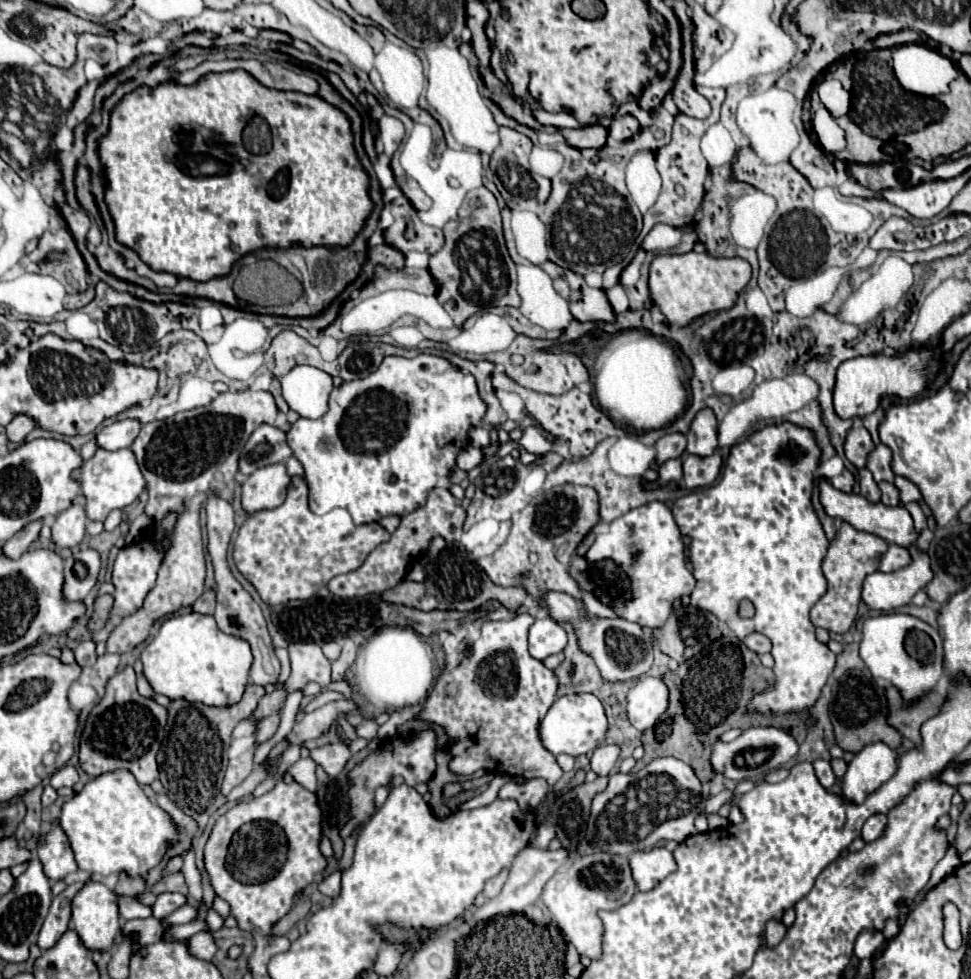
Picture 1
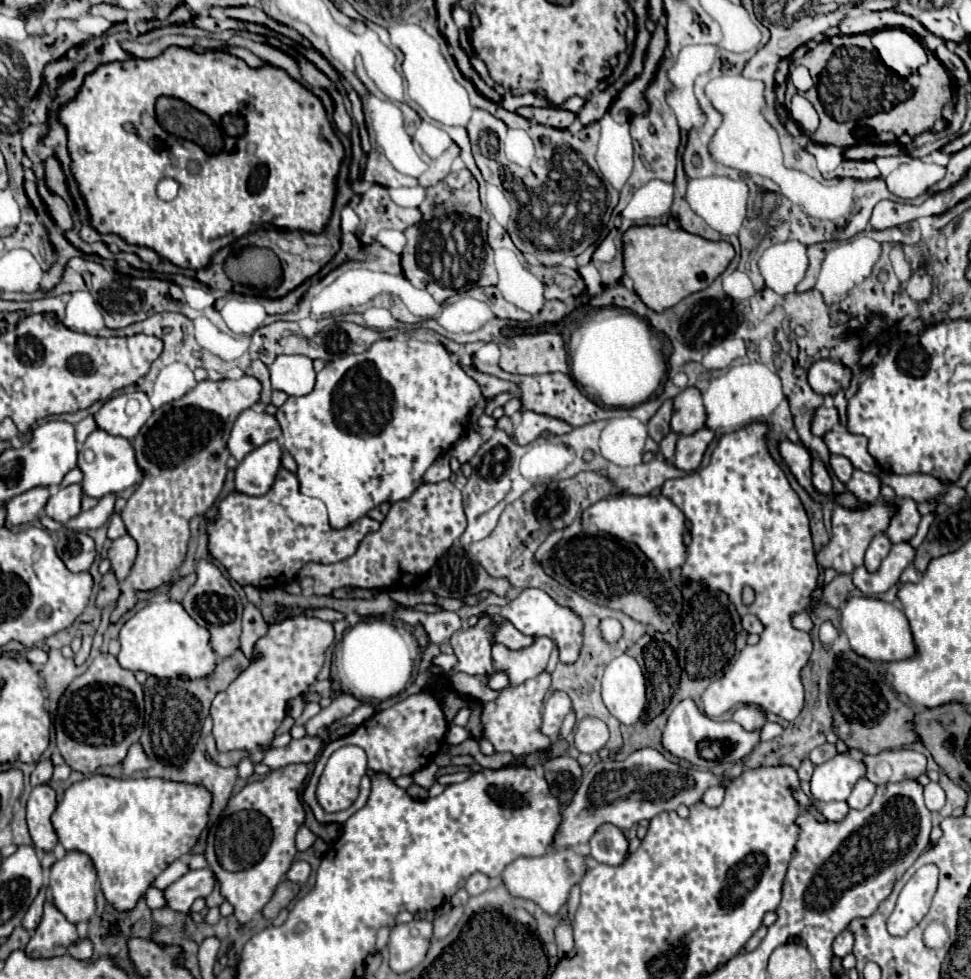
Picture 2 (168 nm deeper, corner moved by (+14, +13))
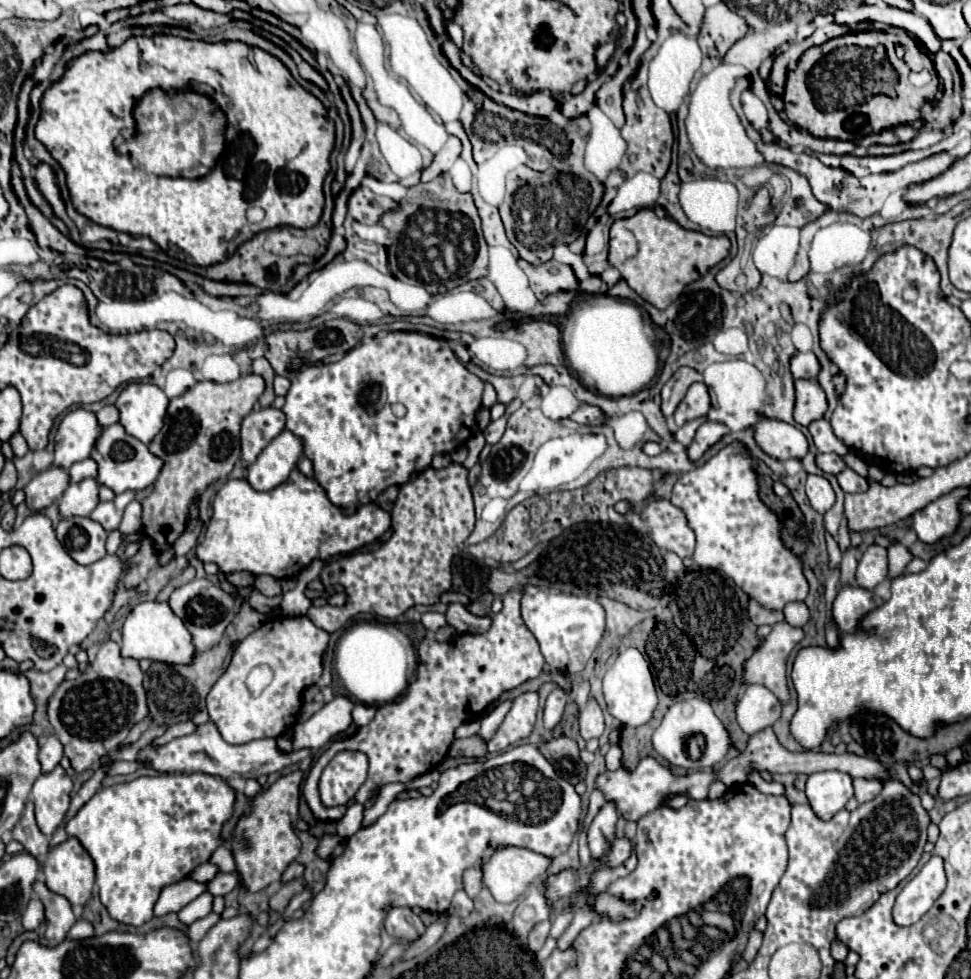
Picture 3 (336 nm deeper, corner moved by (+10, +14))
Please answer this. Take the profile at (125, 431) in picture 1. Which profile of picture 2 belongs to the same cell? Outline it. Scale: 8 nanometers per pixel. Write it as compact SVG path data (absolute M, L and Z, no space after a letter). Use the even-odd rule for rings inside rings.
M142 392L118 394L102 404L102 408L94 414L94 420L100 430L132 440L138 434L140 426L144 426L144 422L148 420L148 414L152 414L152 410L152 404Z

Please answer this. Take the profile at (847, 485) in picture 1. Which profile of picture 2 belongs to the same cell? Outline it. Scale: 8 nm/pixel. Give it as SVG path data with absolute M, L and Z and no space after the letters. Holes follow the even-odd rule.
M820 458L812 460L812 482L814 482L816 490L820 490L824 494L832 492L832 478L830 478L828 468L822 464Z

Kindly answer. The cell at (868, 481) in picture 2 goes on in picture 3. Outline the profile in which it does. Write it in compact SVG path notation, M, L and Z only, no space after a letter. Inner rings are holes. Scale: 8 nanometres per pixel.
M842 469L838 475L836 475L840 487L844 493L862 493L864 489L868 489L868 481L864 477L860 477L858 473L854 473L852 469Z

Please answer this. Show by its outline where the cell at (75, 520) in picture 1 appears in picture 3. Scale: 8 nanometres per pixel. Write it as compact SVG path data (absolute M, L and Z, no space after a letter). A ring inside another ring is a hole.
M84 479L80 483L70 483L70 487L60 497L62 517L88 517L98 505L98 481Z

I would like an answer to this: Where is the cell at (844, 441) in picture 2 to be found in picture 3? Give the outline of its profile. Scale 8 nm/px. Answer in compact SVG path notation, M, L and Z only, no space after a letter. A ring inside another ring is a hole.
M816 419L808 425L808 431L812 435L812 441L816 445L818 453L838 453L844 455L850 449L844 449L844 445L840 445L840 439L832 433L832 427L828 425L826 419Z

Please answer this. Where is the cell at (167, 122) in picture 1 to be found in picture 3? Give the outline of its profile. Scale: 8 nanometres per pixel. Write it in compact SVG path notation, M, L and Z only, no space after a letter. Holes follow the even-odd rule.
M174 35L130 37L120 47L106 53L86 51L74 57L66 65L62 79L54 81L44 91L40 109L42 113L34 135L64 169L66 185L76 211L98 225L124 231L134 237L146 235L170 257L184 263L196 261L200 267L222 263L244 241L252 239L260 231L280 225L308 229L316 225L322 215L322 181L330 171L328 157L334 147L334 123L328 119L324 105L296 83L286 65L258 47L250 47L240 41L206 43ZM156 85L162 85L162 89L168 93L178 87L192 87L200 91L210 87L214 91L212 97L226 111L226 145L236 147L226 147L226 157L206 177L148 177L132 167L128 149L124 145L126 135L130 135L124 107ZM248 207L260 207L264 211L264 219L260 223L250 223L246 219Z

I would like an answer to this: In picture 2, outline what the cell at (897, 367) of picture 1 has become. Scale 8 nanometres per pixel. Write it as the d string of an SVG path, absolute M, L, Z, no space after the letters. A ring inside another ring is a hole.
M816 360L808 370L808 382L812 390L822 396L834 396L840 388L848 390L850 380L850 368L836 360Z

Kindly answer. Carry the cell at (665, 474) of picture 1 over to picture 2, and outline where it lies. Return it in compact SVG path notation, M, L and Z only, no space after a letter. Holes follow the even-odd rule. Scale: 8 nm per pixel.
M668 434L658 446L660 446L660 454L670 462L672 460L672 456L674 456L674 446L676 446L676 440L678 440L678 436L676 434Z

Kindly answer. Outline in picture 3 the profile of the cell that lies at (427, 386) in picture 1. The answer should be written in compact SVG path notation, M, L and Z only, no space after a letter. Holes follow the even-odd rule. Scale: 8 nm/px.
M392 331L392 333L378 333L370 341L362 343L356 349L352 349L350 353L346 353L344 359L340 359L338 363L310 365L304 371L300 371L296 377L292 377L292 387L290 387L290 391L286 395L286 403L284 403L282 411L286 415L286 429L290 429L294 435L302 437L302 441L304 441L304 455L314 463L314 477L316 477L316 481L320 485L324 485L330 501L336 501L336 505L356 505L356 501L374 501L390 485L404 485L410 479L412 473L426 471L430 467L430 461L432 461L434 455L438 455L438 453L452 453L458 445L466 443L472 437L472 433L474 433L476 411L482 407L482 389L484 389L484 383L476 375L472 375L458 361L458 357L448 347L446 339L424 335L424 333ZM394 403L402 403L406 407L408 413L402 419L398 419L392 413L392 405Z

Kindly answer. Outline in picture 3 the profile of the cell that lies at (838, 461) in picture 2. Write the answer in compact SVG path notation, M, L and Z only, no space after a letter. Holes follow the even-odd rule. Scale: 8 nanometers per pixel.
M820 453L820 455L816 455L816 465L824 473L832 473L832 475L840 473L840 469L846 467L844 461L840 459L840 455L836 455L836 453Z

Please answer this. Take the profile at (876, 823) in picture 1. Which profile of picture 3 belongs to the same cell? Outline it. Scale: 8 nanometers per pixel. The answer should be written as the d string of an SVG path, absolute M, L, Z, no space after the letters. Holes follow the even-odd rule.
M854 779L854 797L858 803L866 803L874 799L882 789L882 781L878 779Z

